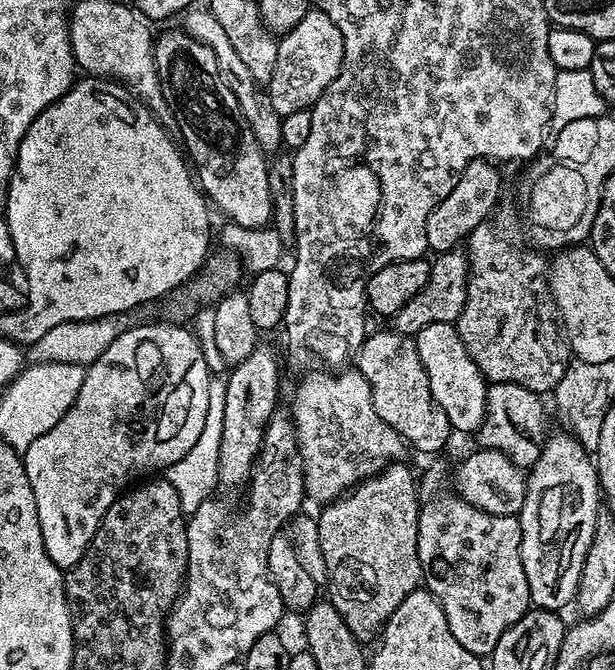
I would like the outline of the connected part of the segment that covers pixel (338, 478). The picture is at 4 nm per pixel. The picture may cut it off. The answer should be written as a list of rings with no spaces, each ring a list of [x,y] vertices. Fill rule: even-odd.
[[[320,370],[312,372],[300,380],[296,393],[292,396],[290,419],[296,427],[296,440],[300,443],[300,457],[304,463],[304,491],[307,499],[331,502],[343,496],[349,488],[354,488],[364,480],[383,472],[389,464],[405,459],[406,445],[398,430],[386,426],[374,410],[370,394],[370,382],[358,370]]]

